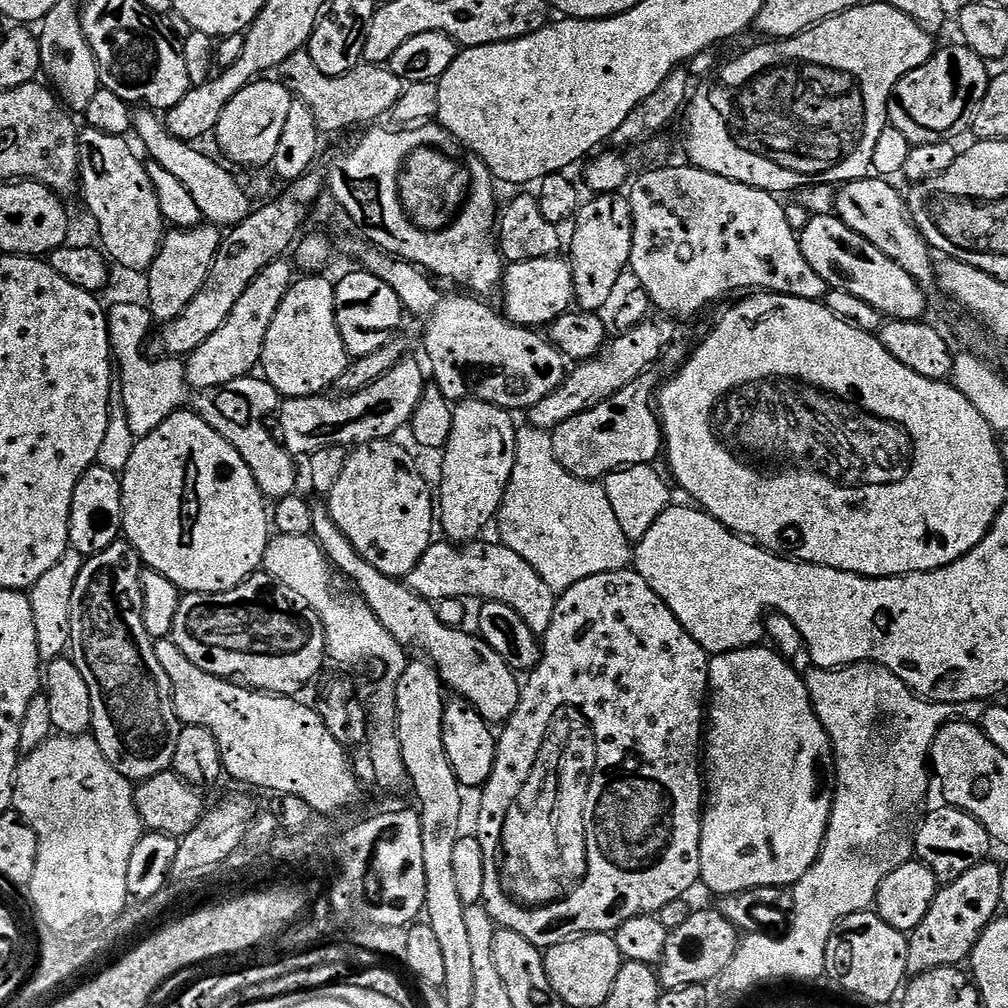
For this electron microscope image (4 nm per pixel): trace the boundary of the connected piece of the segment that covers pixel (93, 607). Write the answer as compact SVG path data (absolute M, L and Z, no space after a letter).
M127 539L115 540L102 550L102 554L87 557L81 566L73 592L70 658L78 666L82 678L86 678L86 686L90 686L91 735L96 737L102 754L106 754L118 774L139 782L169 771L174 750L178 750L182 725L174 706L172 683L166 678L166 670L162 670L162 662L158 662L155 643L146 630L142 561L136 547Z

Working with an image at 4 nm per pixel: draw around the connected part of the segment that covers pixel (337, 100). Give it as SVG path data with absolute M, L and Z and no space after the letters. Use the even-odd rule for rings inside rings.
M307 50L290 54L286 62L278 69L278 76L287 84L289 92L295 99L306 102L314 113L314 122L318 122L321 133L344 132L355 124L371 125L387 117L398 98L404 93L405 81L399 80L386 66L362 62L354 70L341 76L327 76L314 66ZM372 120L372 121L371 121Z

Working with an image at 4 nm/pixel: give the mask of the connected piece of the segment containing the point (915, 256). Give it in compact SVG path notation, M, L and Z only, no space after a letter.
M869 174L863 180L852 180L836 188L836 207L834 214L854 234L862 234L866 242L878 246L886 258L898 262L910 278L914 278L920 287L928 290L934 284L934 252L922 238L922 234L912 223L908 214L908 205L902 192L895 188L895 183Z

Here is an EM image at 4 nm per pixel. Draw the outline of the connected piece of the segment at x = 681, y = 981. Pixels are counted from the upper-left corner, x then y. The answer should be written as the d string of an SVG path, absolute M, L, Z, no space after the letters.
M693 910L690 918L682 926L671 929L666 942L666 950L658 965L661 989L681 988L682 986L705 986L719 981L720 975L730 966L730 958L738 950L742 936L738 928L715 910L700 912Z

